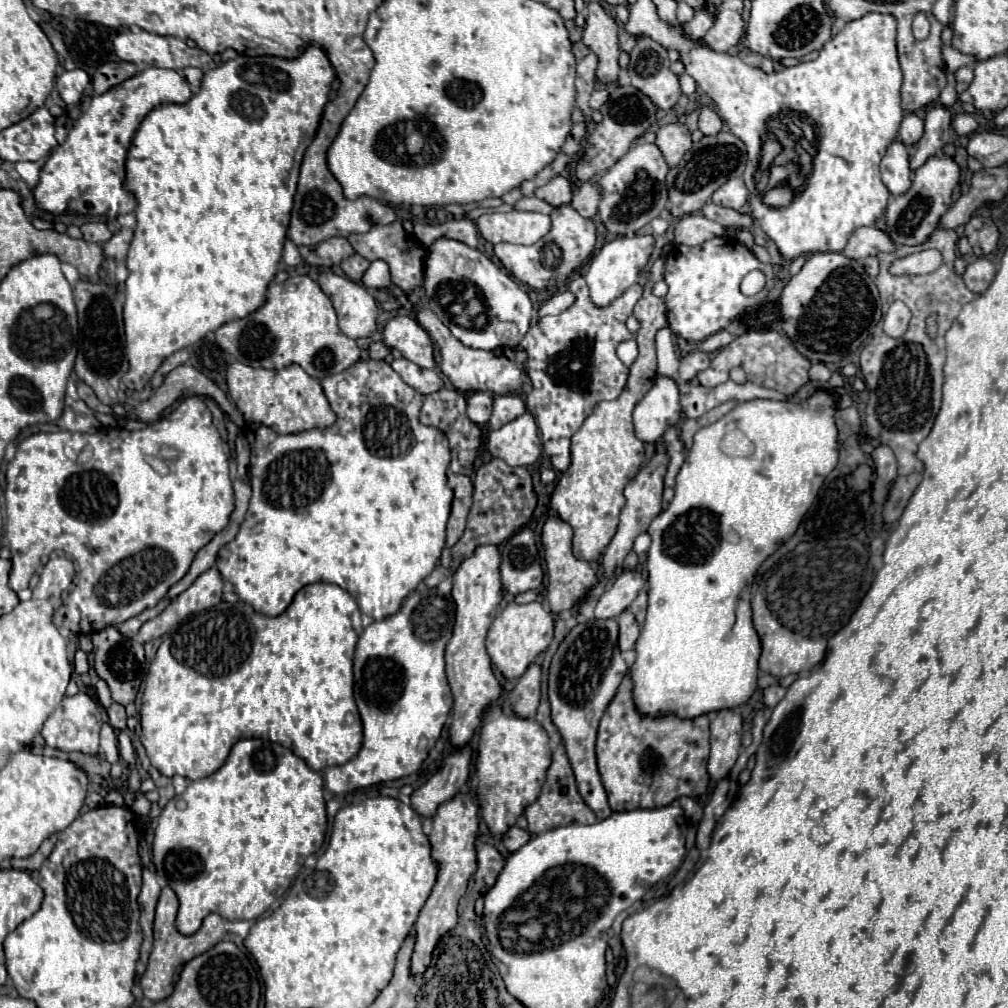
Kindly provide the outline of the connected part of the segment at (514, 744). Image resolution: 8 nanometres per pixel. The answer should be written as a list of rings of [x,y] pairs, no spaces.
[[[489,707],[485,711],[485,721],[477,747],[477,775],[479,775],[477,799],[481,803],[481,817],[487,823],[493,837],[503,837],[511,827],[517,825],[517,819],[519,815],[523,815],[525,807],[535,803],[549,765],[551,765],[549,737],[535,719],[519,719],[515,715],[505,715],[501,707]]]

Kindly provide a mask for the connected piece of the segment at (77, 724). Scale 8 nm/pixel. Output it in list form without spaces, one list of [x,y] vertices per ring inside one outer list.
[[[77,693],[73,697],[63,697],[59,707],[51,713],[51,717],[43,725],[43,739],[49,747],[61,751],[79,751],[85,755],[99,755],[99,731],[103,717],[95,705],[95,701],[87,693]]]

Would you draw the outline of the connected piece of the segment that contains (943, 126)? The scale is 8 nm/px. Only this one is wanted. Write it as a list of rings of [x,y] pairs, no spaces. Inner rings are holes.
[[[931,105],[925,109],[925,133],[917,143],[917,153],[911,159],[911,169],[921,167],[931,155],[939,153],[943,145],[949,141],[951,129],[951,113],[943,105]]]

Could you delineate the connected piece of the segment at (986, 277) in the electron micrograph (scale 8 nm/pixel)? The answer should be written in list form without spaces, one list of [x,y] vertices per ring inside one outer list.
[[[979,257],[977,261],[969,263],[967,271],[963,273],[963,281],[967,289],[971,289],[973,293],[983,293],[991,285],[993,277],[995,277],[995,267],[985,257]]]

